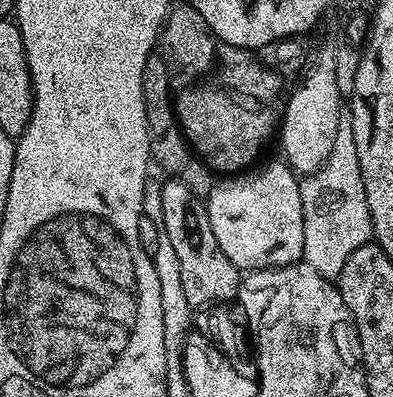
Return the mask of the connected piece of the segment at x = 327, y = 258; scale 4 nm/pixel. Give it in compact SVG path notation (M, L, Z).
M341 115L338 131L331 144L330 154L316 171L301 181L303 199L303 251L304 264L315 267L319 275L331 282L343 271L343 263L351 259L359 247L373 241L371 211L367 207L367 191L363 187L363 175L359 167L359 151L355 151L353 118Z

